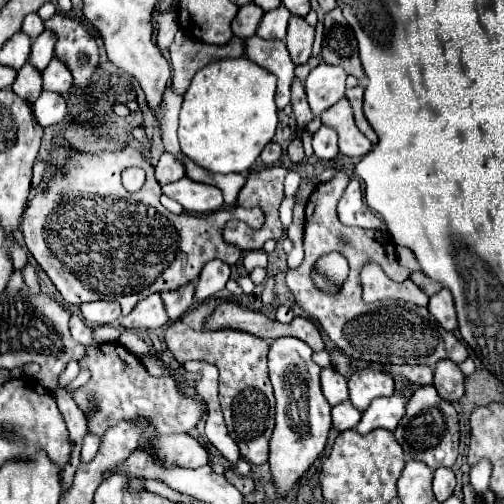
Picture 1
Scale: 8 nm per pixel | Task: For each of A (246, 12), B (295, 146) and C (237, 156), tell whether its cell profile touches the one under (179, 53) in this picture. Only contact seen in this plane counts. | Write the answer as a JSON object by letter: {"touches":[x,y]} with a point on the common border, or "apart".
{"A":{"touches":[240,36]},"B":"apart","C":{"touches":[207,64]}}

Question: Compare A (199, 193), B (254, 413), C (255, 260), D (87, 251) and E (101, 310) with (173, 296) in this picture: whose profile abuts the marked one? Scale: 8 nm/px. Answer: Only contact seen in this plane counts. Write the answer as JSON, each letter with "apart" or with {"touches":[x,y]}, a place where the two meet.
{"A":"apart","B":{"touches":[183,314]},"C":"apart","D":{"touches":[177,287]},"E":"apart"}

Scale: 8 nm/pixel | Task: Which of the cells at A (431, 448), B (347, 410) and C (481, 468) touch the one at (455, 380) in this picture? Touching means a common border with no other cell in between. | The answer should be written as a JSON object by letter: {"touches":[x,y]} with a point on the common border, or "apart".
{"A":{"touches":[441,396]},"B":"apart","C":"apart"}

